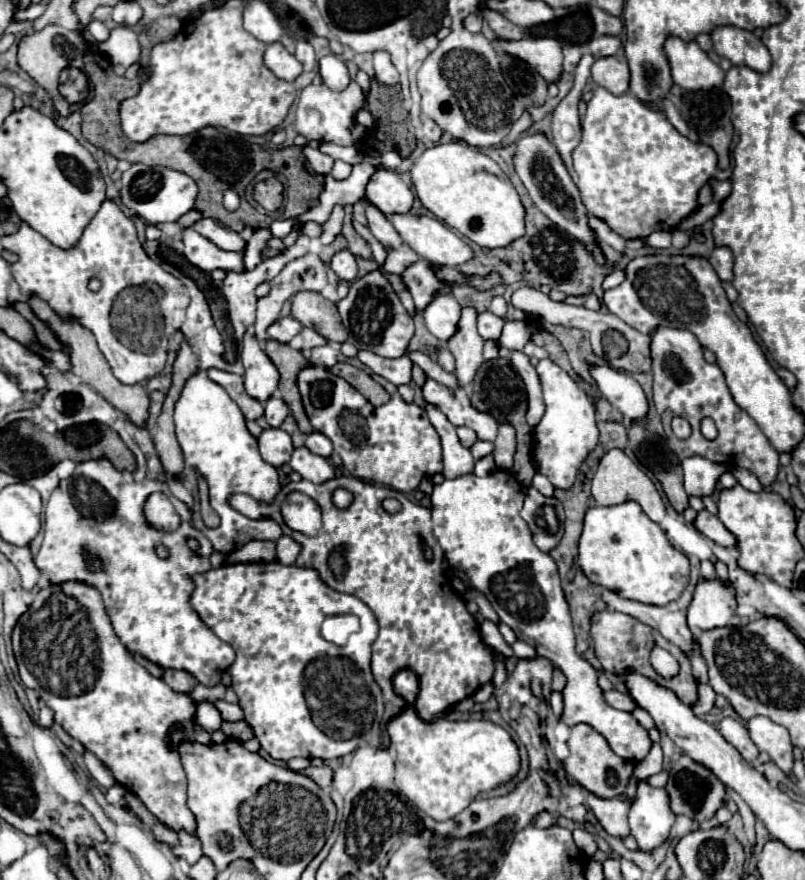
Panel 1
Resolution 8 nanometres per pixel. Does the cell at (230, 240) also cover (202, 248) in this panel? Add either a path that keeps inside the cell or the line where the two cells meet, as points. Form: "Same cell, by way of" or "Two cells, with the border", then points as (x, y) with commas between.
Two cells, with the border (192, 227), (200, 235), (212, 241), (216, 247), (224, 251), (243, 254)

